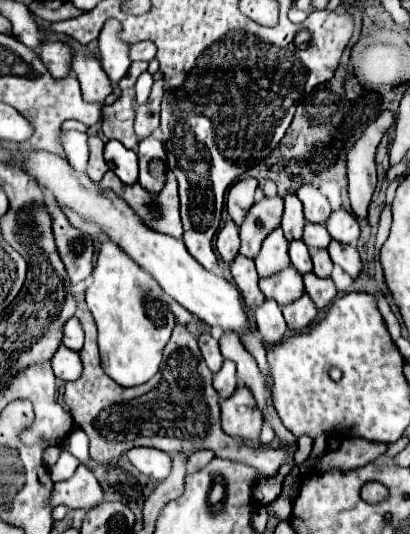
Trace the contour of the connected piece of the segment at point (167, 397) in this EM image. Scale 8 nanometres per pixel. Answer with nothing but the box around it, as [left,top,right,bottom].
[63,312,295,478]

